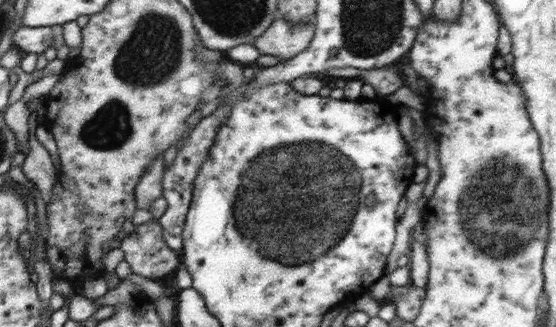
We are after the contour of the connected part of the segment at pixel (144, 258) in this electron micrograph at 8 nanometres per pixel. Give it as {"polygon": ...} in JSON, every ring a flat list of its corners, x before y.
{"polygon":[[158,220,148,221,120,238,120,250,133,273,156,279,168,275,182,262,180,253,166,245]]}

